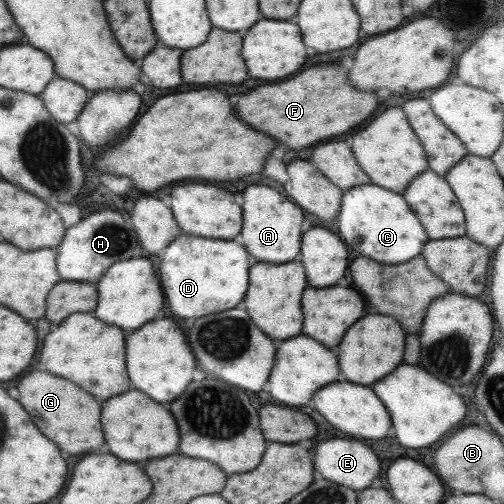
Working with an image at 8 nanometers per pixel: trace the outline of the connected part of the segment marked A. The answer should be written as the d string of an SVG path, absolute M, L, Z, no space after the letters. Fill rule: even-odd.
M261 184L247 186L243 190L243 200L243 226L233 240L241 244L257 262L291 262L299 254L299 226L303 220L303 210L289 202L285 196L281 196L277 190Z

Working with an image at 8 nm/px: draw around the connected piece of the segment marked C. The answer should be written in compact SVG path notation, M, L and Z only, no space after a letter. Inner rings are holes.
M363 184L349 188L347 192L342 191L342 196L341 210L337 216L337 232L343 238L343 242L361 256L367 256L371 260L377 258L377 262L385 264L407 262L413 256L417 256L423 244L429 240L425 236L423 226L399 194L379 188L375 184Z

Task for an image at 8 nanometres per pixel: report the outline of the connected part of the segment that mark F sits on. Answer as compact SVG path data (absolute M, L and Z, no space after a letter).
M319 64L317 68L305 68L287 82L253 88L253 92L247 92L235 104L235 110L239 118L255 130L273 136L293 150L299 150L319 140L349 132L369 118L377 104L379 98L373 92L359 92L349 86L345 68L335 64Z

